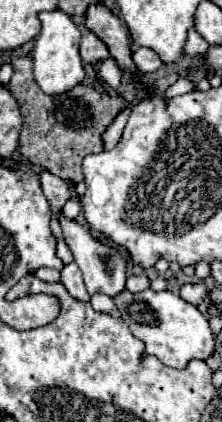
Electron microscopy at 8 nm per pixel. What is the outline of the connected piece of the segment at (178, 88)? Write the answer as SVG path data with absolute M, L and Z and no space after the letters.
M184 75L179 78L176 83L174 83L171 88L168 88L165 92L163 99L173 98L173 96L178 96L192 91L192 82L189 75Z

